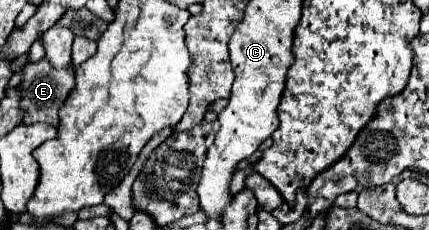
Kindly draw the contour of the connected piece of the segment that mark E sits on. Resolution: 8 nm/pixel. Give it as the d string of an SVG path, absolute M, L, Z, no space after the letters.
M41 59L41 61L33 61L33 63L27 63L23 67L23 77L21 77L21 83L17 85L19 89L19 107L23 109L23 123L37 123L37 121L43 121L43 123L49 123L53 127L59 125L59 109L61 105L65 103L65 99L69 97L71 89L75 87L75 71L71 67L67 69L55 69L51 67L51 63L47 59Z

